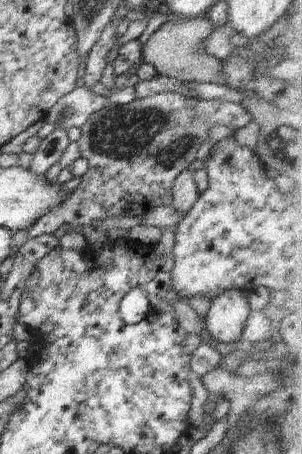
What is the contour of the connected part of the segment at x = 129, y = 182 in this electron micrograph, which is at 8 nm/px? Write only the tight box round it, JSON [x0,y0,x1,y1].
[29,92,253,239]

